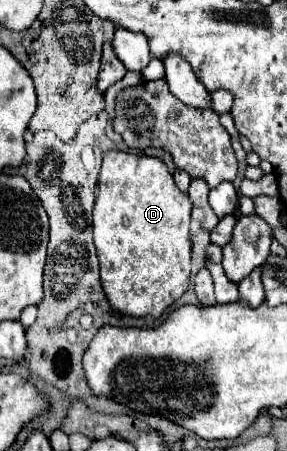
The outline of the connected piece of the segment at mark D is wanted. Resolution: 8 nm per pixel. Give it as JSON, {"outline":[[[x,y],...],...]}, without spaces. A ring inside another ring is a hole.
{"outline":[[[112,150],[104,154],[94,204],[94,244],[100,260],[102,290],[110,306],[128,316],[162,316],[190,282],[190,198],[182,194],[160,158]]]}

